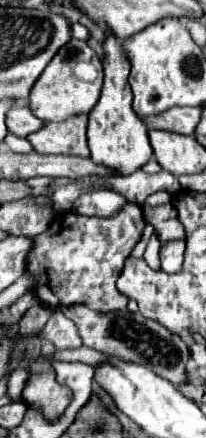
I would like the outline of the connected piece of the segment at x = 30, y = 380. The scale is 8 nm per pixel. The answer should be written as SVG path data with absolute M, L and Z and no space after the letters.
M28 369L22 399L28 407L38 409L46 419L58 419L70 405L72 391L56 381L56 373L32 373Z

